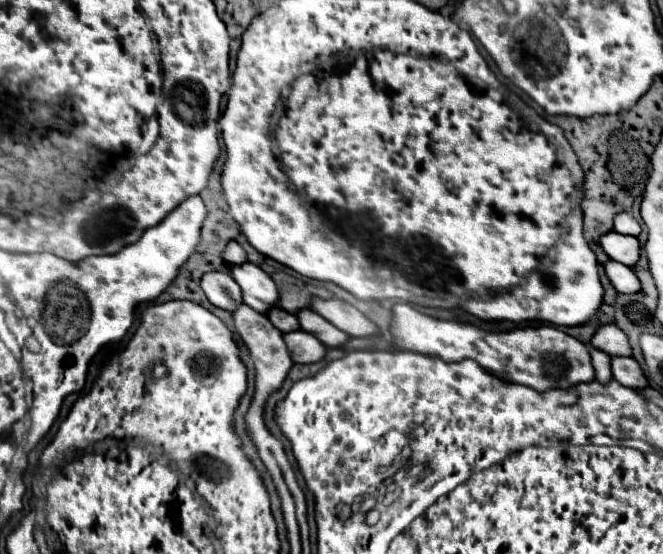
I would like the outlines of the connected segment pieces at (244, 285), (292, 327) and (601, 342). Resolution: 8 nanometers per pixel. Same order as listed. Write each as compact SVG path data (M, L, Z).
M245 262L241 266L229 266L229 272L243 290L243 302L255 312L267 314L269 306L277 304L277 286L261 268L251 262Z
M279 306L271 308L269 320L271 320L271 324L273 324L275 328L279 328L283 334L295 332L295 330L301 328L299 322L297 322L297 316L295 316L295 314L289 314L289 312L285 312L285 310L281 310Z
M603 324L595 332L595 336L591 340L591 346L607 352L609 356L631 356L629 340L617 324Z

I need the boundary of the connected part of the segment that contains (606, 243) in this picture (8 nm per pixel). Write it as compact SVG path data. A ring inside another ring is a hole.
M607 232L601 236L601 246L611 260L621 262L625 266L635 266L639 260L639 240L635 236Z

